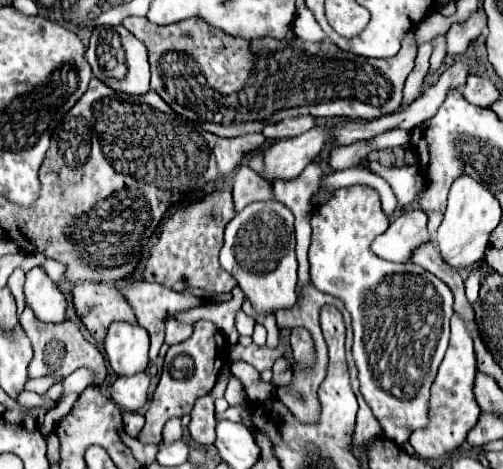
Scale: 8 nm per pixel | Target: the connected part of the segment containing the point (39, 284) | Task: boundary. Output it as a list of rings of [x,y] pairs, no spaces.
[[[32,268],[26,274],[24,294],[26,294],[26,304],[34,310],[38,320],[42,322],[66,320],[66,306],[68,306],[66,296],[42,268]]]

